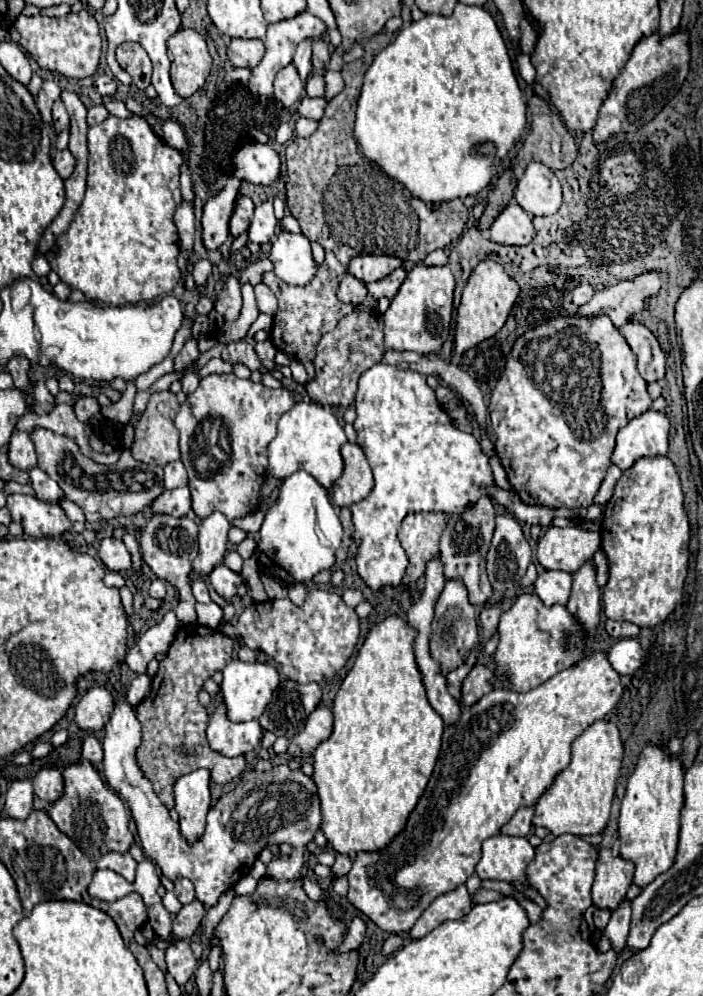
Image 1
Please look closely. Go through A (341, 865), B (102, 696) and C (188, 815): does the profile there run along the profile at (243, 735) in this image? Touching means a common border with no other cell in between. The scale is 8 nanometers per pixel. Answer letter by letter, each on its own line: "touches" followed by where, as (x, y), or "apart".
A: apart
B: apart
C: apart

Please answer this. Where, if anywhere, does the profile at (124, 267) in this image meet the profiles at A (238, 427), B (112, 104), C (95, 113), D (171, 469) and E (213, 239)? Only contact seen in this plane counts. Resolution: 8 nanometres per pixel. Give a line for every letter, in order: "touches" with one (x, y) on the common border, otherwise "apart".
A: apart
B: touches (121, 117)
C: touches (99, 123)
D: apart
E: apart

